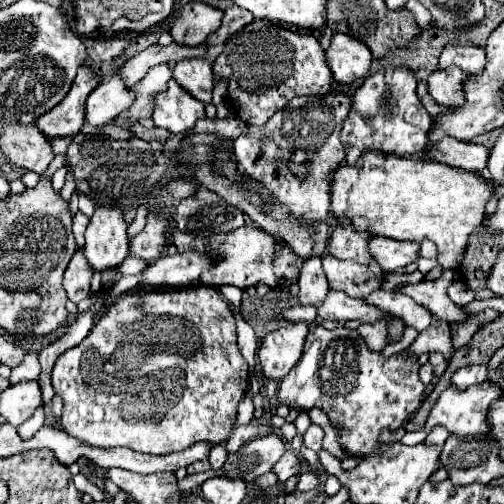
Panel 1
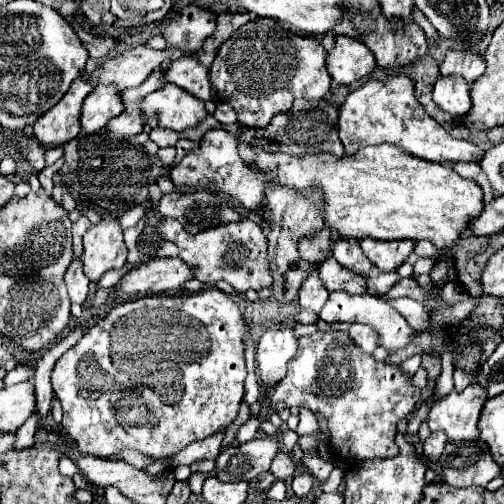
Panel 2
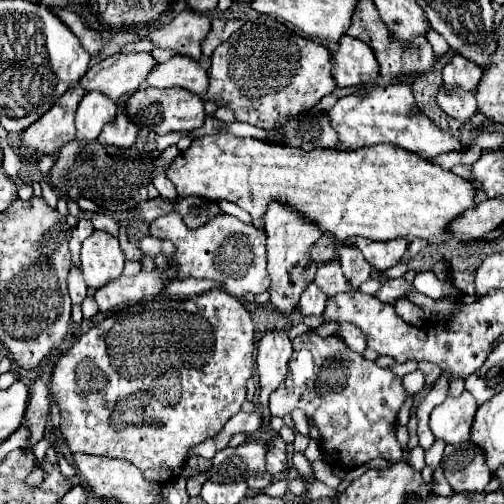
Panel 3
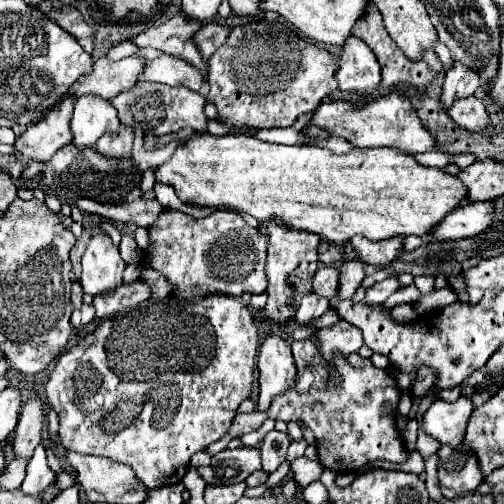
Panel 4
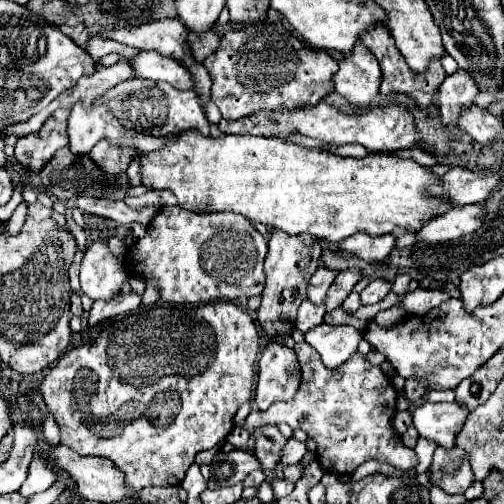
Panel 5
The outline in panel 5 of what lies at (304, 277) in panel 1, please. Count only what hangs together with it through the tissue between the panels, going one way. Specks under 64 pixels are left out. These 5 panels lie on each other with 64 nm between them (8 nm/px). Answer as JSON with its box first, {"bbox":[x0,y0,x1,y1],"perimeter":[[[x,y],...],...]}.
{"bbox":[296,300,326,334],"perimeter":[[[304,300],[298,308],[298,316],[296,316],[296,328],[306,334],[310,328],[318,326],[318,324],[324,324],[324,314],[326,314],[326,308],[320,304],[312,304],[310,300]]]}

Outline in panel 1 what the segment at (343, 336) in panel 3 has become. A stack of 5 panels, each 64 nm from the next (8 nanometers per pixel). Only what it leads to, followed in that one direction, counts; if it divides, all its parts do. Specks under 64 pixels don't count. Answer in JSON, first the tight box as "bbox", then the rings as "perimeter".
{"bbox":[356,324,386,352],"perimeter":[[[362,324],[356,328],[358,336],[364,340],[368,350],[380,352],[382,346],[386,344],[386,328],[384,324]]]}

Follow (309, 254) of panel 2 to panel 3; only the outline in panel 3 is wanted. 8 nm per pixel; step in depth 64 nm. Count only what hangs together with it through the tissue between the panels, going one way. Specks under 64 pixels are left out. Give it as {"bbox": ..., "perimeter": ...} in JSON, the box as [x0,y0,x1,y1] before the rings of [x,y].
{"bbox":[312,236,336,264],"perimeter":[[[322,236],[314,246],[312,246],[312,258],[318,264],[326,264],[332,258],[336,258],[336,246],[332,244],[334,240],[330,236]]]}

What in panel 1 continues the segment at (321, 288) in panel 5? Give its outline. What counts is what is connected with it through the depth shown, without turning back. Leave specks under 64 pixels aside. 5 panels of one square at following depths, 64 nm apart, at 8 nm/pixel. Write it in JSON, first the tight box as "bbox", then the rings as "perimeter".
{"bbox":[322,254,384,298],"perimeter":[[[326,254],[322,258],[324,274],[330,284],[330,290],[342,290],[348,296],[360,296],[366,298],[370,292],[374,292],[380,286],[380,280],[384,272],[380,272],[378,264],[360,266],[352,262],[336,260],[334,256]]]}

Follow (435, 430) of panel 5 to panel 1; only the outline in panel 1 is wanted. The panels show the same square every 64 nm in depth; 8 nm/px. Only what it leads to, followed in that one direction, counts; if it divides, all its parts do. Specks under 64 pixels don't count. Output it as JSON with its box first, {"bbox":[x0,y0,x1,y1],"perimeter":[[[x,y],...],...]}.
{"bbox":[400,382,500,446],"perimeter":[[[488,382],[484,384],[478,384],[478,386],[468,386],[466,390],[458,390],[454,384],[450,388],[446,388],[440,398],[436,400],[430,416],[428,416],[428,422],[425,426],[416,432],[406,432],[406,434],[400,440],[400,443],[407,446],[414,446],[422,443],[430,430],[434,426],[444,426],[450,434],[458,436],[458,438],[466,438],[466,436],[476,436],[476,434],[486,434],[488,432],[488,424],[484,424],[486,420],[486,412],[490,408],[490,402],[500,398],[500,390],[498,388],[490,388]]]}

